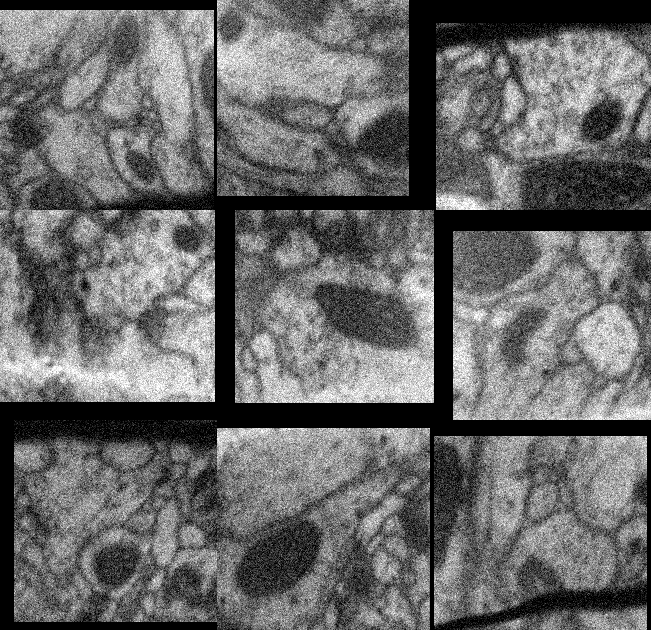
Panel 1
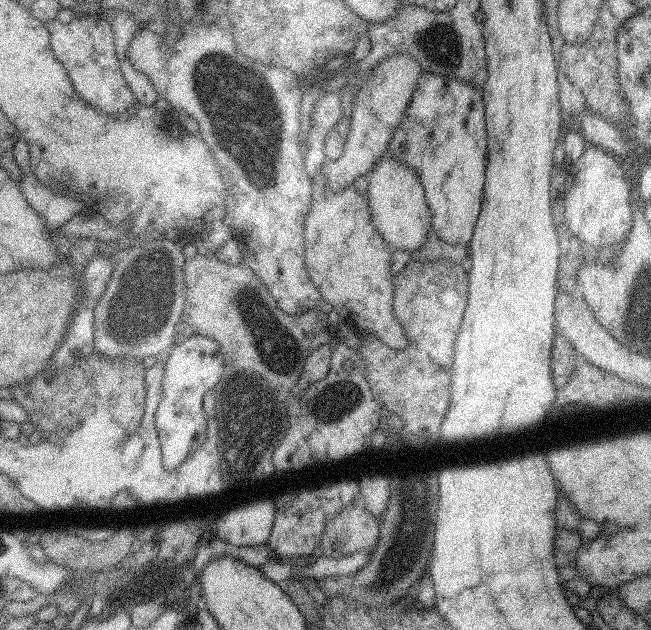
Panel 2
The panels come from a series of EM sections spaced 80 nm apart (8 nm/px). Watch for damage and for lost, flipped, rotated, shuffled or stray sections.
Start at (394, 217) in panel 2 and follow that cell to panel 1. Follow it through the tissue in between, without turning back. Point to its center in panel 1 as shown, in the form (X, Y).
(607, 334)

